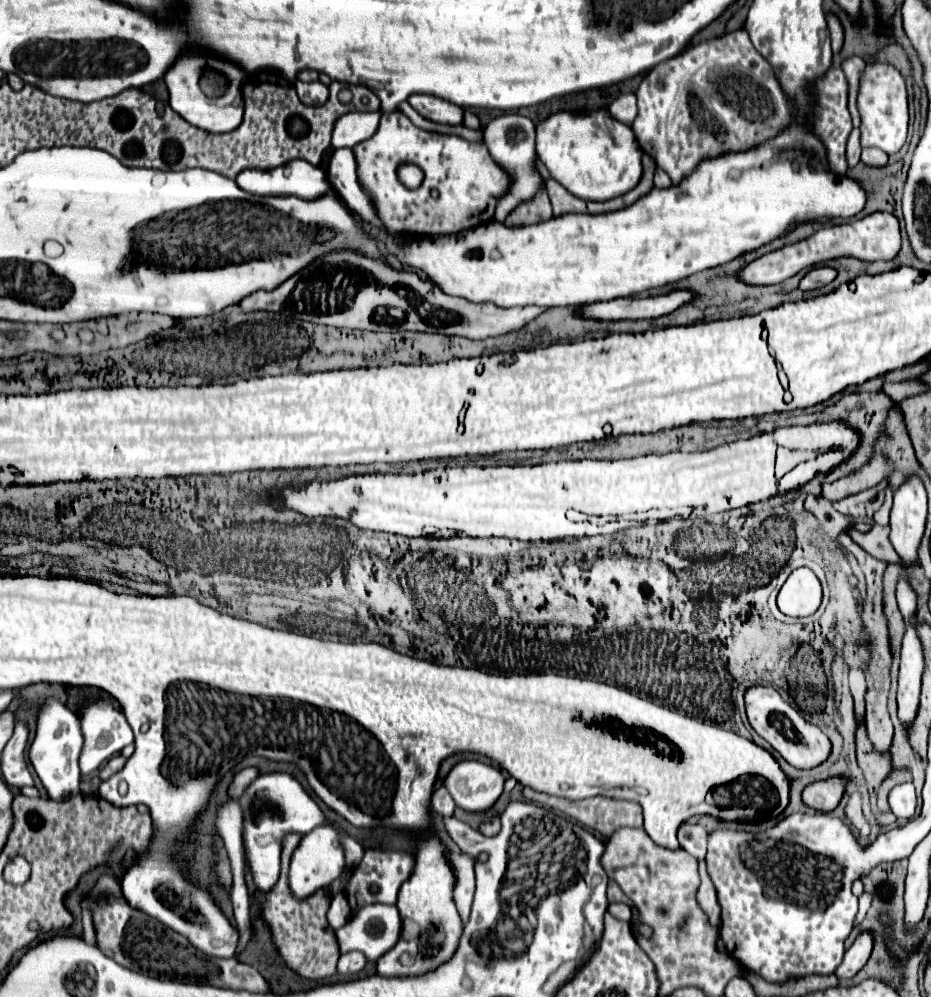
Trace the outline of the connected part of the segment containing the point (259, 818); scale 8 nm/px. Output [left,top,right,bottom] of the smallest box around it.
[238,771,364,895]

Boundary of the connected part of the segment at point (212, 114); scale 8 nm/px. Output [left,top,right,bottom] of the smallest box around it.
[164,45,246,133]

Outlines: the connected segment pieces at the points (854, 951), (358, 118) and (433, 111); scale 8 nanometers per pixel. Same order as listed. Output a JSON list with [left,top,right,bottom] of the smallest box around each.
[[840,933,872,979],[332,111,381,149],[408,93,464,123]]

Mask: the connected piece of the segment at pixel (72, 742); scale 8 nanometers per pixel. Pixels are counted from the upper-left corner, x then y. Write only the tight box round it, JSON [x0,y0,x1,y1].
[30,697,82,799]

